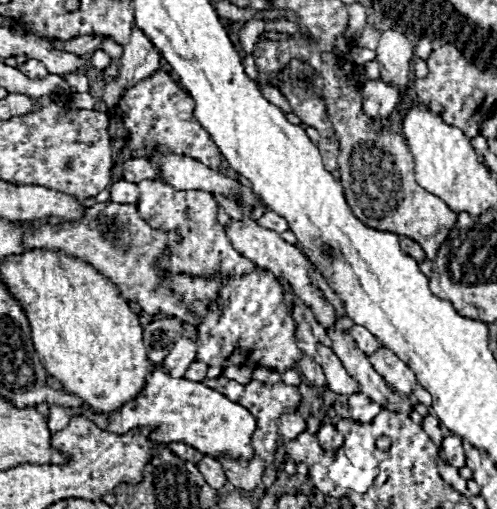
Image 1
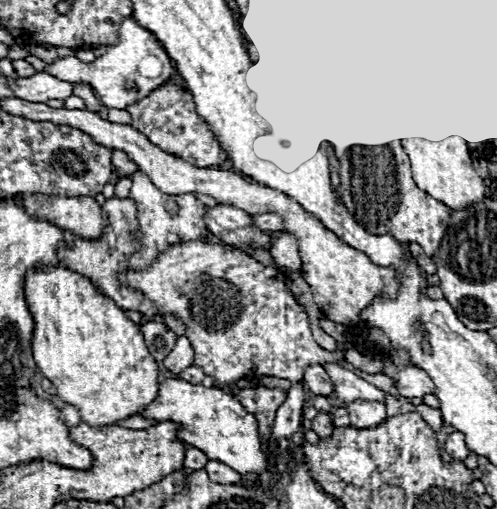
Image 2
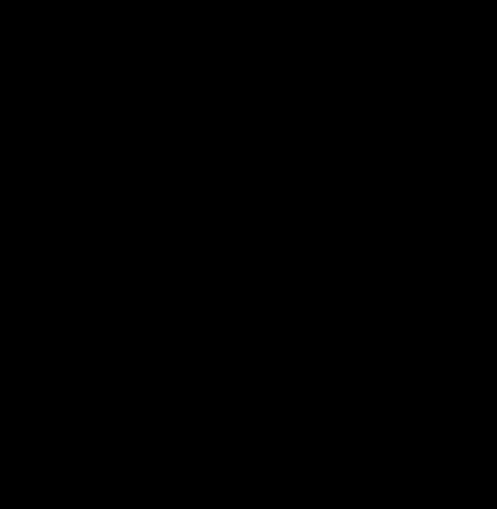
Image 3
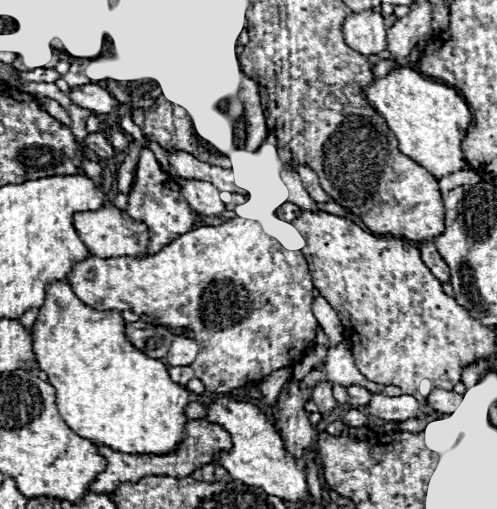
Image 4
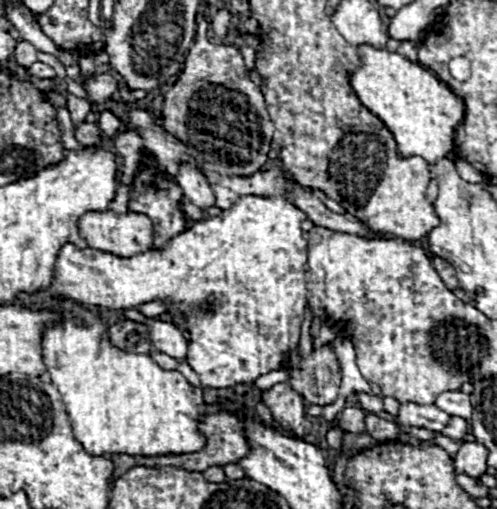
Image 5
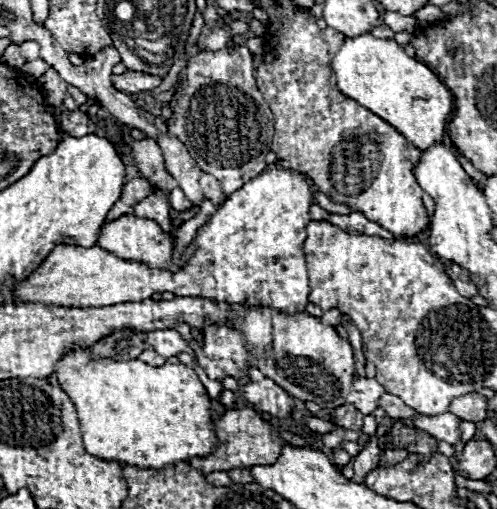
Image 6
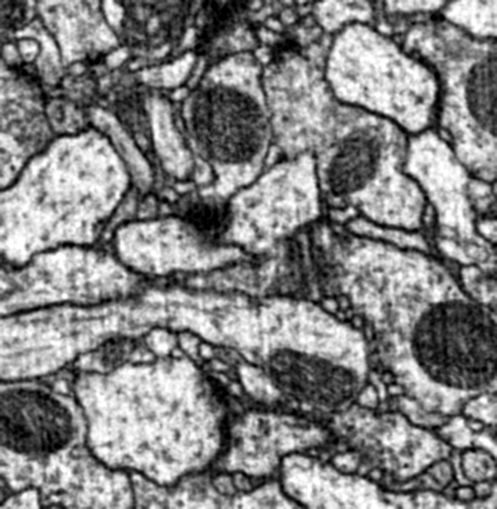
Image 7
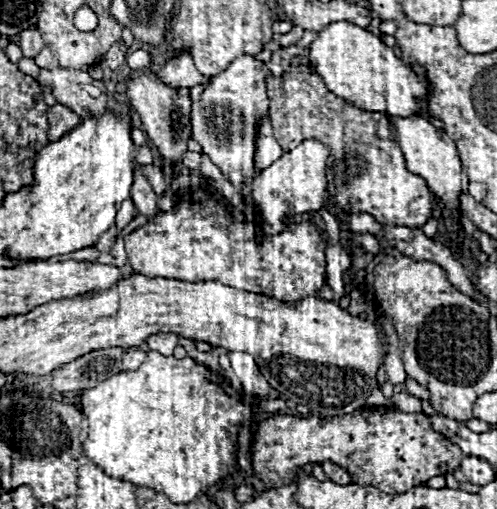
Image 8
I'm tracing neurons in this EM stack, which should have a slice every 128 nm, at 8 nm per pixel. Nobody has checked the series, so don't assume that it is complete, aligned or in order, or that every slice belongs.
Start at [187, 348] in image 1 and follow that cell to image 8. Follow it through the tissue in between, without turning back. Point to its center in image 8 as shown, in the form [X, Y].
[165, 344]

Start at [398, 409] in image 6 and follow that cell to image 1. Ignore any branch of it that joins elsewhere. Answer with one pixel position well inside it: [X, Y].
[311, 370]

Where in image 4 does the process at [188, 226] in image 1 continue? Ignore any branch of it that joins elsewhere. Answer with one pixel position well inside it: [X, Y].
[159, 203]

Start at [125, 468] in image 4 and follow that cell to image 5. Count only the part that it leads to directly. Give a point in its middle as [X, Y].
[225, 444]

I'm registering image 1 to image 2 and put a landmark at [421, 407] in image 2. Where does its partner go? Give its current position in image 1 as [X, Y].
[421, 411]

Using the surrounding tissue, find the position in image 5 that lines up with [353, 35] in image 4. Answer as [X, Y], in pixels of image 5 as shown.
[354, 34]

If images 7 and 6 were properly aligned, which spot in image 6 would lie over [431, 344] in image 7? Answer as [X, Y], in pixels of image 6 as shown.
[431, 344]

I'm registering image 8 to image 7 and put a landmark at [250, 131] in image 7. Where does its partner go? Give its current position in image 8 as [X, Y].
[247, 131]

